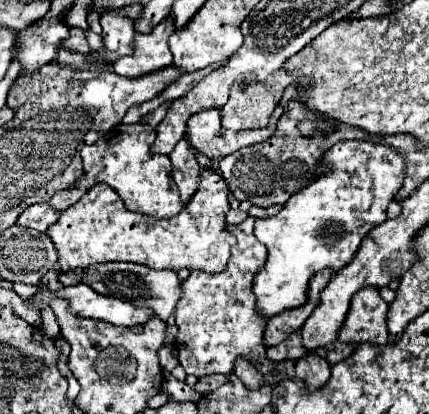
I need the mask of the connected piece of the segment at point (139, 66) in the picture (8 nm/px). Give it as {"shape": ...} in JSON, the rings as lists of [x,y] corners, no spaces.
{"shape":[[[172,16],[158,24],[150,34],[138,34],[138,46],[134,46],[134,54],[122,56],[114,62],[114,72],[136,78],[148,74],[150,70],[160,70],[172,64],[172,54],[168,48],[168,38],[174,32]]]}

